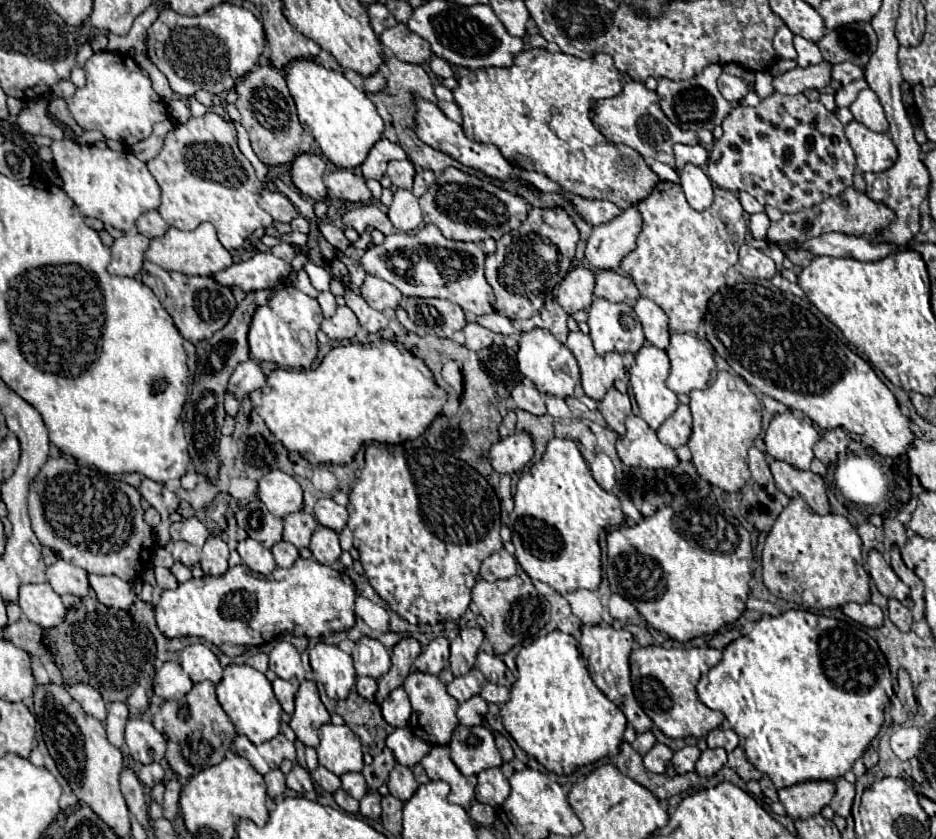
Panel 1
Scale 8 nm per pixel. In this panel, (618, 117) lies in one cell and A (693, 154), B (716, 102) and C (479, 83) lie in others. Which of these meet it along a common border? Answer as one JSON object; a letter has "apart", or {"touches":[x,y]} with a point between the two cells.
{"A":{"touches":[673,153]},"B":{"touches":[668,117]},"C":{"touches":[604,135]}}

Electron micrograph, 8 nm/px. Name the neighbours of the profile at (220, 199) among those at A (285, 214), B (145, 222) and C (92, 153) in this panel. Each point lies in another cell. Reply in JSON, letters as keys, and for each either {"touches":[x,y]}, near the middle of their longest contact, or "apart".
{"A":{"touches":[264,209]},"B":{"touches":[162,218]},"C":{"touches":[156,183]}}

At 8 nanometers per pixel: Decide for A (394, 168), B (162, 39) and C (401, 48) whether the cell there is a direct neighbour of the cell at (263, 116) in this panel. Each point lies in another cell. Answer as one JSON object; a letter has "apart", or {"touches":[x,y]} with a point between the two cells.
{"A":"apart","B":{"touches":[246,74]},"C":"apart"}

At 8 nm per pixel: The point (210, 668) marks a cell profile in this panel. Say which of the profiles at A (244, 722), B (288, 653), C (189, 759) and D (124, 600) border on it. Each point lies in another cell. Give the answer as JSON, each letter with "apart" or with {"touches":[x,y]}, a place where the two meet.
{"A":{"touches":[221,676]},"B":"apart","C":{"touches":[206,679]},"D":"apart"}

